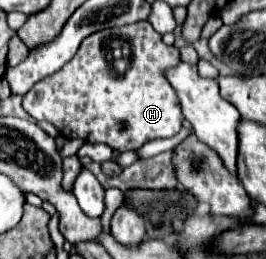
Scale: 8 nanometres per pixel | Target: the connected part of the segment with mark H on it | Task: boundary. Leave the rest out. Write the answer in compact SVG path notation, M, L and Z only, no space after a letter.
M136 22L122 28L102 30L86 38L80 44L76 56L58 74L52 74L38 82L24 96L24 110L40 120L52 122L66 140L80 138L84 142L102 142L118 152L138 150L142 144L154 138L172 138L180 132L184 114L174 94L172 86L162 76L162 70L176 66L180 62L180 52L176 46L166 46L162 36L152 28L150 22Z

